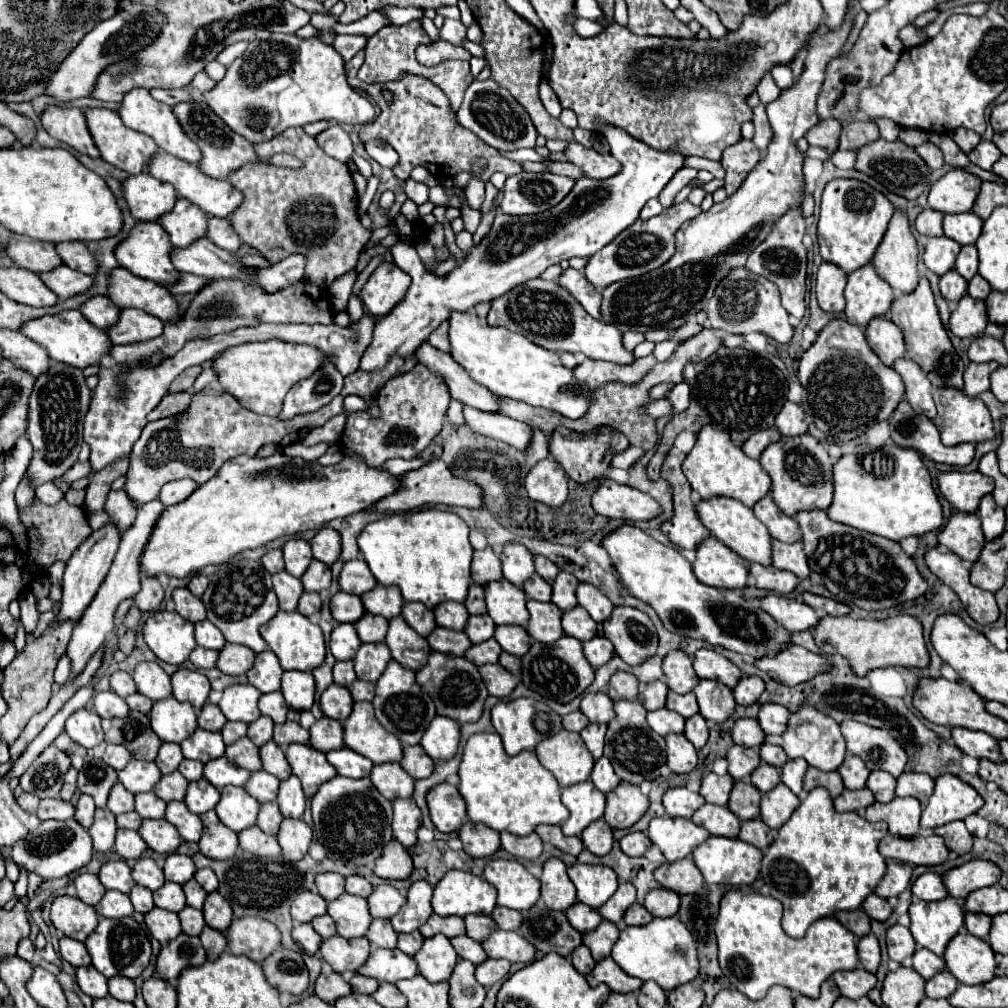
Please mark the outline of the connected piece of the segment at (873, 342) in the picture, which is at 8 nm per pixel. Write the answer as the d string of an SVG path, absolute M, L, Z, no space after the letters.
M872 320L870 328L864 330L870 348L878 354L882 364L894 366L898 358L906 358L906 344L902 332L890 320Z

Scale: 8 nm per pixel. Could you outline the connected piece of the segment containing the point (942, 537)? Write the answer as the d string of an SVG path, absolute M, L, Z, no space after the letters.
M954 512L948 518L946 526L938 532L938 544L940 548L948 548L962 560L974 564L986 544L978 516Z

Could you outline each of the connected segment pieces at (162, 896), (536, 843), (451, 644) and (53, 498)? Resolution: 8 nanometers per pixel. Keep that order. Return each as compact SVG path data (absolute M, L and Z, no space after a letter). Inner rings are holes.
M166 882L160 890L154 892L154 904L158 908L164 908L164 910L170 910L170 912L180 912L186 906L182 886L174 884L174 882Z
M502 832L500 836L502 836L502 848L514 858L536 860L542 854L542 840L536 836L536 832L528 836L514 836L510 832Z
M434 628L434 632L430 632L430 636L426 638L430 648L448 656L464 656L464 652L472 646L472 642L468 640L468 636L464 632L456 632L456 630L448 630L448 628Z
M46 482L46 484L42 484L42 486L36 488L36 496L38 496L44 504L56 504L64 494L62 494L54 484Z

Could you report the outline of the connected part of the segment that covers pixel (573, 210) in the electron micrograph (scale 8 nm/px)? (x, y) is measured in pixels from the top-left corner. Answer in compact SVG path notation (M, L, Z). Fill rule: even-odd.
M602 128L602 136L610 144L610 154L622 162L622 172L618 176L602 182L582 178L574 184L562 204L538 216L498 214L492 230L480 246L474 246L468 252L466 262L462 262L446 278L426 272L416 248L406 240L396 240L390 246L390 252L394 264L410 276L410 288L406 298L376 324L372 344L368 346L360 368L382 368L392 354L412 354L424 340L428 340L430 332L448 320L452 312L468 312L480 302L490 302L514 286L538 278L552 264L560 264L562 260L570 260L574 256L592 256L640 218L642 206L662 192L686 160L686 156L678 150L654 150L640 140L626 136L626 132L618 132L618 128Z

